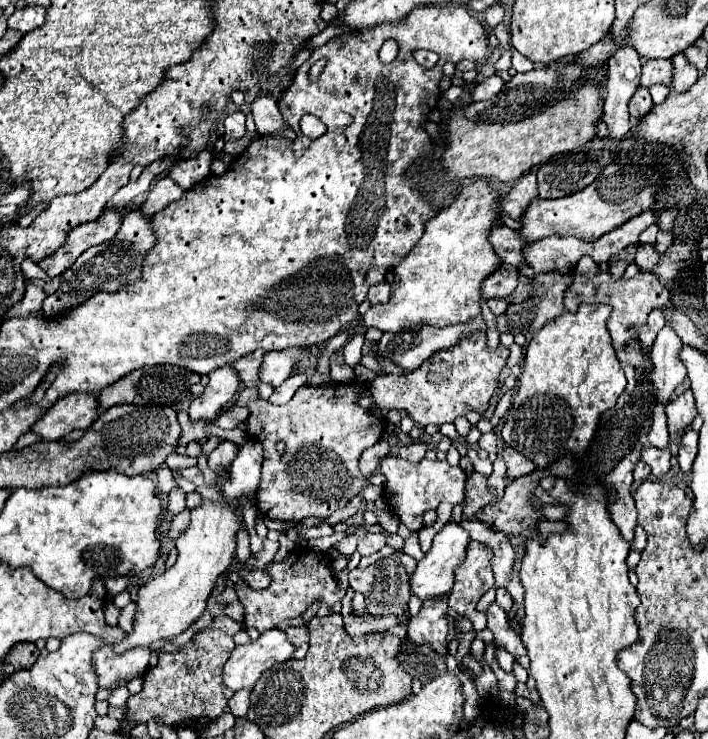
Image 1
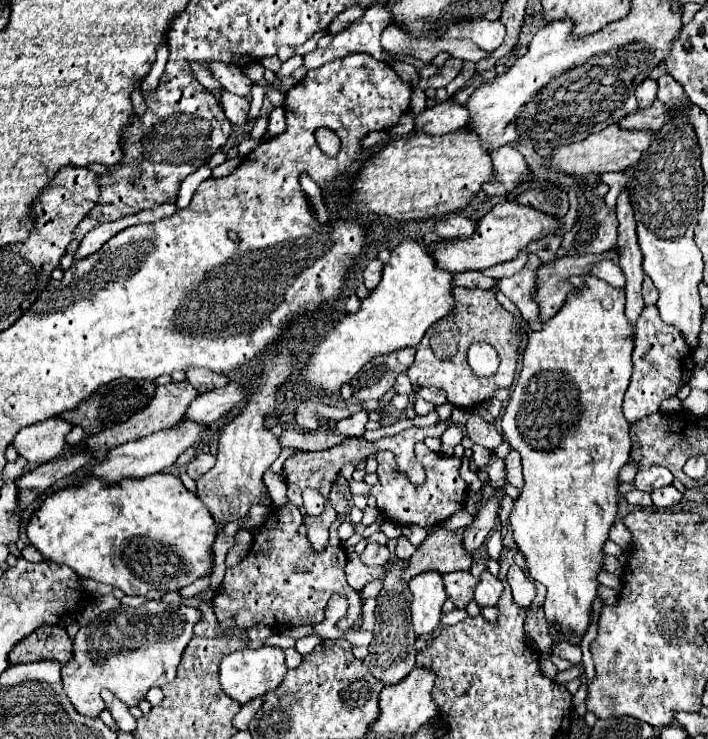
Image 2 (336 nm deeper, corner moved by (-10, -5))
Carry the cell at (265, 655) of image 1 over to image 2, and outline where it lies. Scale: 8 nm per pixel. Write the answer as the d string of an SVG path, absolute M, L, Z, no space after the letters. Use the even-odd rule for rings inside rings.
M262 646L256 650L246 648L240 652L228 654L220 662L220 684L230 698L238 700L240 704L246 704L248 700L252 700L256 696L264 696L268 690L274 690L284 680L286 672L288 672L288 668L284 662L282 648L276 648L276 646Z

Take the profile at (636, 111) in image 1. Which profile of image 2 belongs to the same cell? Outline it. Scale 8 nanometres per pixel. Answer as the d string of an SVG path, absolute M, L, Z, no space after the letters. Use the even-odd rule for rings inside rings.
M646 78L638 88L636 88L636 100L640 104L640 108L648 108L654 100L656 100L656 90L658 84L652 78Z

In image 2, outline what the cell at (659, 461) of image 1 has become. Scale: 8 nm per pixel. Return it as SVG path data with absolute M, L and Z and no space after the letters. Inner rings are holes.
M670 484L670 486L664 486L664 488L658 488L658 490L654 490L654 492L650 492L650 496L652 496L652 500L654 500L654 506L658 509L670 508L682 498L682 494L680 494L672 484Z

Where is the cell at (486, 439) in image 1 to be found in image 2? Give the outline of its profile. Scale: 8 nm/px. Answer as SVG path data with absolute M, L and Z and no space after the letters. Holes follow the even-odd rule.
M474 444L472 446L472 450L474 450L474 456L472 456L472 460L474 460L474 464L482 470L488 462L490 462L490 450L488 448L484 448L484 446L478 446L478 444Z

